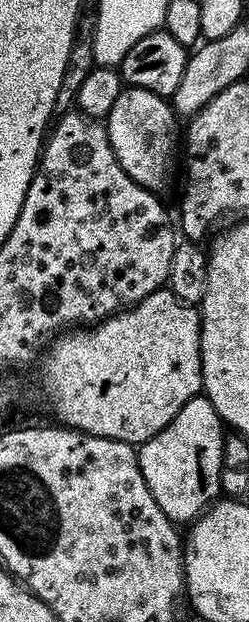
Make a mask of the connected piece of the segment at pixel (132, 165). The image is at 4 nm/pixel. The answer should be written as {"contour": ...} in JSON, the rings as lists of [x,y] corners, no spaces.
{"contour":[[[124,87],[121,95],[117,95],[117,103],[113,103],[113,111],[109,111],[105,119],[117,163],[121,163],[129,179],[156,195],[162,194],[175,165],[175,132],[181,129],[175,120],[177,114],[168,98],[153,95],[153,91],[130,87]]]}

